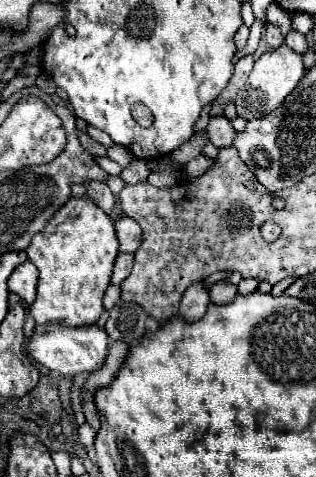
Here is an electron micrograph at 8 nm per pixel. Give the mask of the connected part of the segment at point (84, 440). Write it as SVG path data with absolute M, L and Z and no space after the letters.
M83 423L83 425L79 427L79 443L89 449L89 447L93 445L93 441L95 441L95 431L91 429L89 423Z

